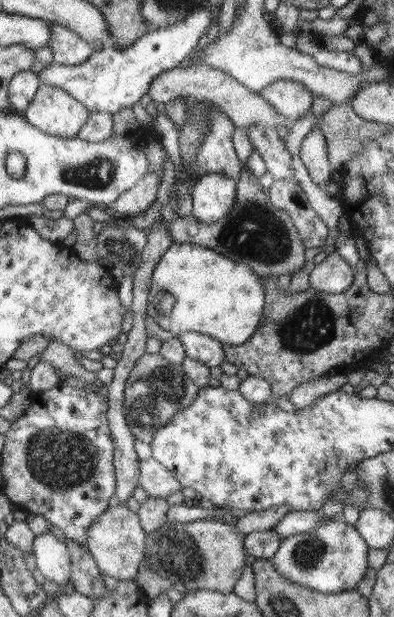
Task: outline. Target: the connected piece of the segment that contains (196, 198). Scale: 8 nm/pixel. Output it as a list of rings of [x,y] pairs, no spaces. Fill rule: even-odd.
[[[206,173],[207,175],[200,175],[196,177],[197,185],[193,189],[193,206],[192,214],[202,222],[219,221],[222,217],[225,217],[226,213],[235,205],[235,197],[237,197],[237,181],[226,177],[222,173]]]

